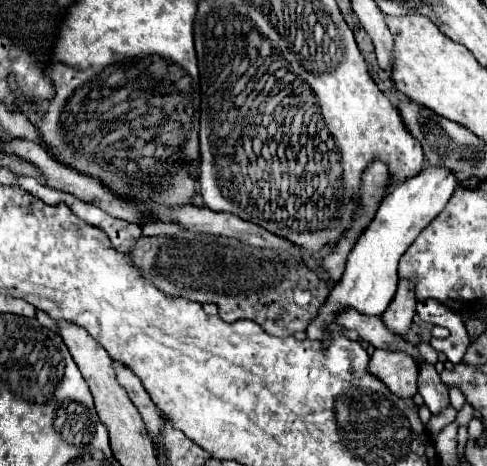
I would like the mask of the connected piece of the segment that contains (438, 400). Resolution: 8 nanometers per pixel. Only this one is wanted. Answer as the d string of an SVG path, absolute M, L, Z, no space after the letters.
M421 365L421 375L419 375L417 385L431 415L439 415L445 407L449 407L447 385L441 381L433 365Z

